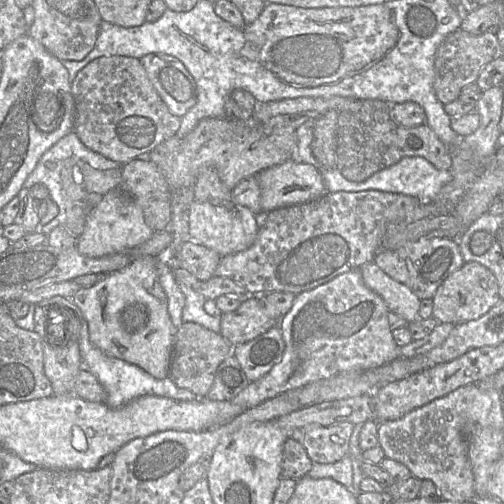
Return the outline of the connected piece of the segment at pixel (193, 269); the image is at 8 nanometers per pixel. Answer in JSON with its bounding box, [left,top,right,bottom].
[176,240,222,282]

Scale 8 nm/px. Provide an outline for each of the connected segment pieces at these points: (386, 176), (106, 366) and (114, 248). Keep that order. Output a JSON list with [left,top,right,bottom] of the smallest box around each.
[[320,156,452,201],[77,317,198,408],[76,188,154,258]]

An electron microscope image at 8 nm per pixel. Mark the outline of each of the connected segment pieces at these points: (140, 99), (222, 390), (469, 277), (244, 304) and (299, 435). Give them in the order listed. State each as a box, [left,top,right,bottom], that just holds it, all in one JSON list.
[[72,56,181,165],[205,355,249,401],[432,262,500,325],[220,296,278,345],[290,422,353,464]]

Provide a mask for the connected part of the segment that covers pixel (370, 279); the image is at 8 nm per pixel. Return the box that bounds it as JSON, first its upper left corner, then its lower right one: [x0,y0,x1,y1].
[359,262,421,323]

